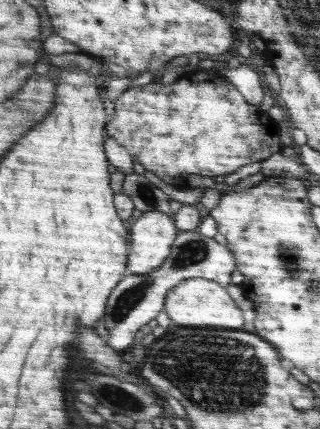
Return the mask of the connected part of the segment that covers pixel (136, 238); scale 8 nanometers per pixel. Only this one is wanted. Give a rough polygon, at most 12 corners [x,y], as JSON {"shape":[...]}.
{"shape":[[153,210],[133,224],[127,272],[151,274],[171,256],[175,219]]}

